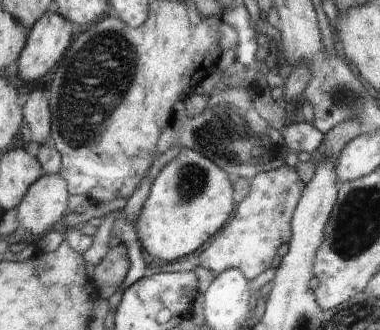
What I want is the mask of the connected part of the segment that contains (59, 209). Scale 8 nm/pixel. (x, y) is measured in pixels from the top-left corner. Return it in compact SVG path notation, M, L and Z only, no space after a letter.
M45 175L34 182L17 213L26 235L43 235L61 221L67 209L68 183L59 175Z

